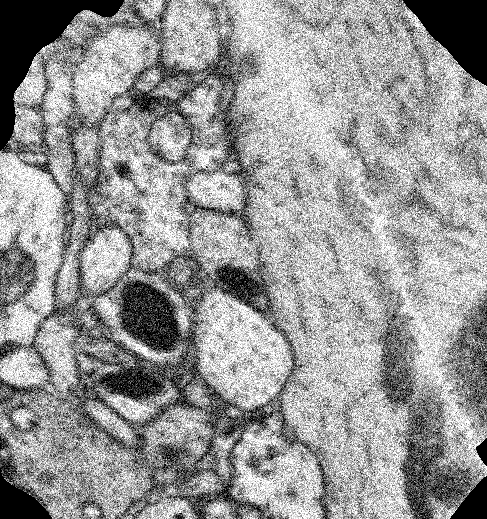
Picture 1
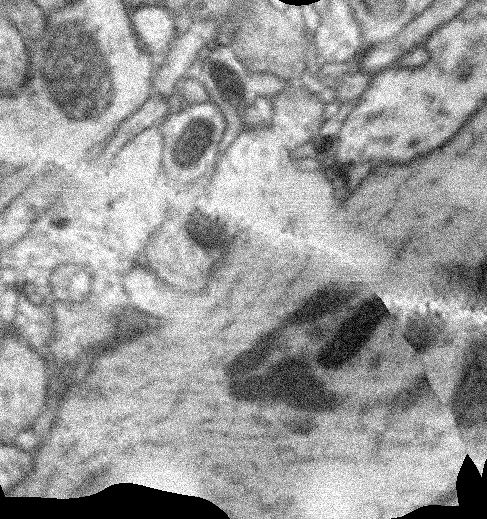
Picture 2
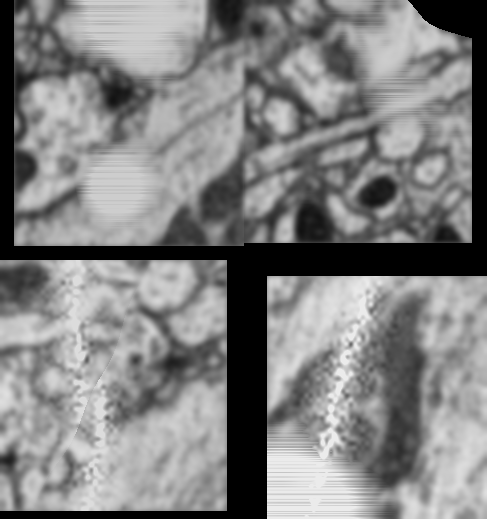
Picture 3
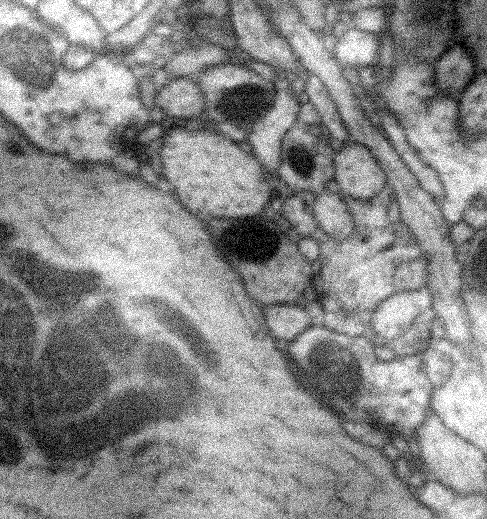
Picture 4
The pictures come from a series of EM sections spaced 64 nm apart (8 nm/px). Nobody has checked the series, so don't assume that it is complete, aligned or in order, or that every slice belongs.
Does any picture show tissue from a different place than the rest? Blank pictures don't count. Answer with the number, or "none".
none

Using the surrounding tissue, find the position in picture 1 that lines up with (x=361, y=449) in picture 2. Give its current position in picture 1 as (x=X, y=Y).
(x=486, y=195)

